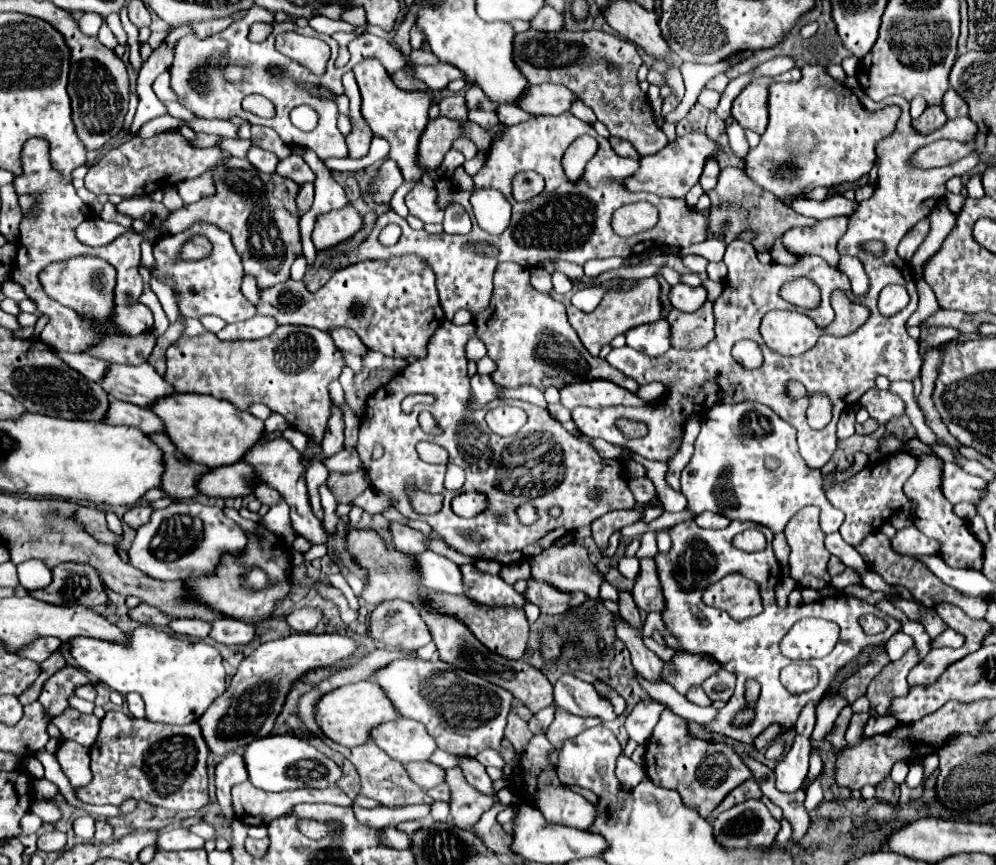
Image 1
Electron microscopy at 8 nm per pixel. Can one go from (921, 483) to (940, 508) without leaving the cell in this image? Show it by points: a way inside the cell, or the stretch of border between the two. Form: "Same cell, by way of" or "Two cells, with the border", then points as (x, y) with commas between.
Same cell, by way of (938, 505)

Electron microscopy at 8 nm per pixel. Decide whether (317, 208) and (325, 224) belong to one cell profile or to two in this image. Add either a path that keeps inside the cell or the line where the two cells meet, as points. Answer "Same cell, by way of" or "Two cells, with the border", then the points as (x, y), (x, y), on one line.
Two cells, with the border (317, 251), (316, 247), (314, 247), (314, 243), (312, 243), (311, 238), (317, 217), (329, 213), (333, 210), (340, 210), (345, 205), (349, 204)

